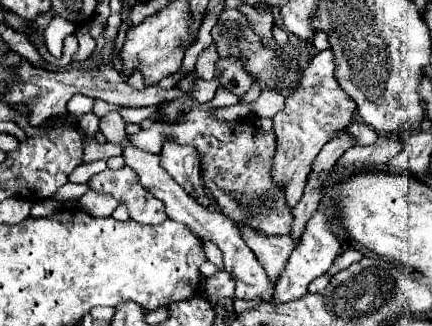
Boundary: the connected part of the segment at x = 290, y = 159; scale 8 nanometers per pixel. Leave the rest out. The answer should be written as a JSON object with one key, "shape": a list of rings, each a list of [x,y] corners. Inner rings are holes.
{"shape":[[[323,50],[317,52],[315,58],[309,62],[309,68],[303,70],[303,76],[299,80],[299,86],[293,90],[293,94],[285,100],[285,108],[273,116],[273,132],[277,138],[277,150],[273,156],[273,168],[271,176],[273,182],[285,192],[285,200],[289,208],[293,208],[305,188],[307,174],[311,172],[311,164],[323,144],[327,140],[349,126],[353,112],[357,104],[353,104],[351,96],[347,96],[341,86],[335,80],[335,62],[333,62],[333,52]]]}

